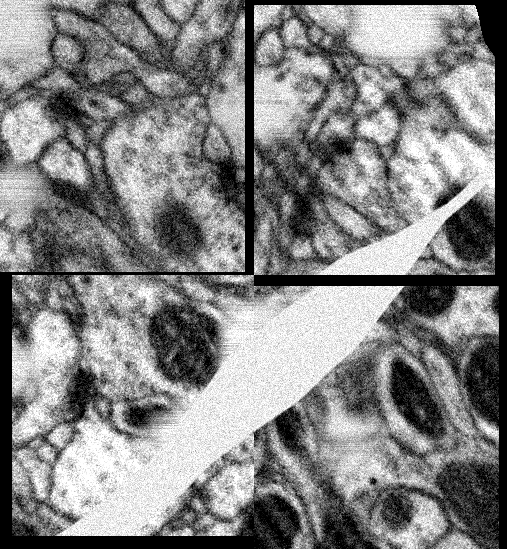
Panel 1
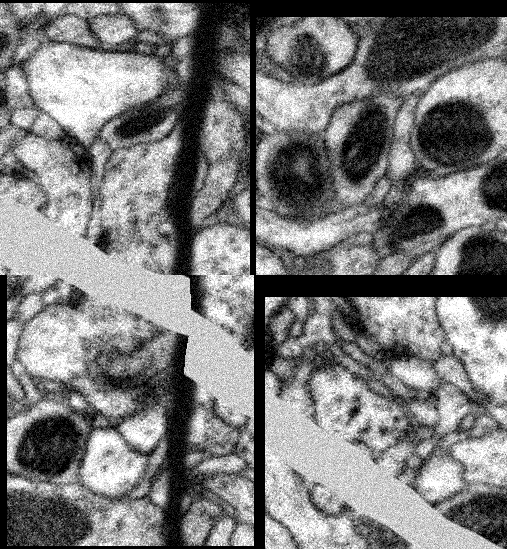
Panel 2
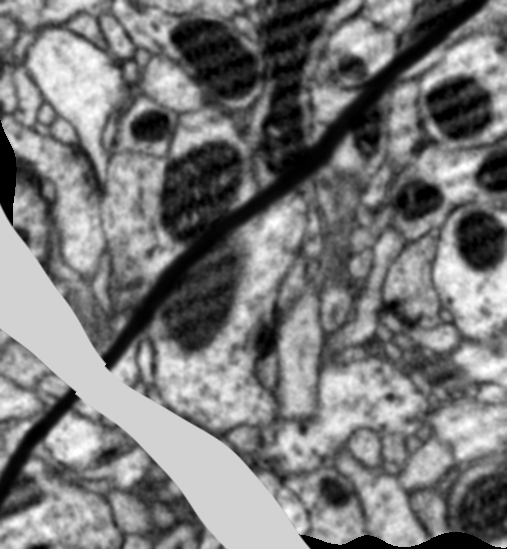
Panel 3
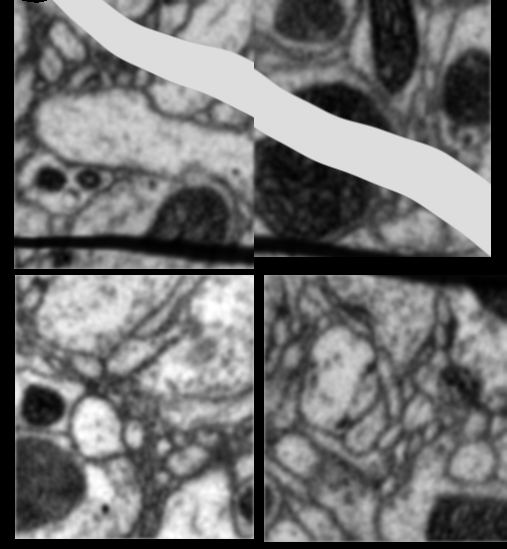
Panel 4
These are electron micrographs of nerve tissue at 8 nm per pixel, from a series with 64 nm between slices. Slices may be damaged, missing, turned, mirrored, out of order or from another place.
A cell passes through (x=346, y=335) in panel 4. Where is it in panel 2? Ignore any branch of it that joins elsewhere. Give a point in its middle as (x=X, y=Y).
(x=347, y=411)

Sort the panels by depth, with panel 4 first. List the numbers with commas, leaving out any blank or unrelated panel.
4, 2, 1, 3

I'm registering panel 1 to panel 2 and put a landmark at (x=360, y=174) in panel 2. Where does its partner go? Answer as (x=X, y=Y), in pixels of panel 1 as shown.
(x=410, y=377)

